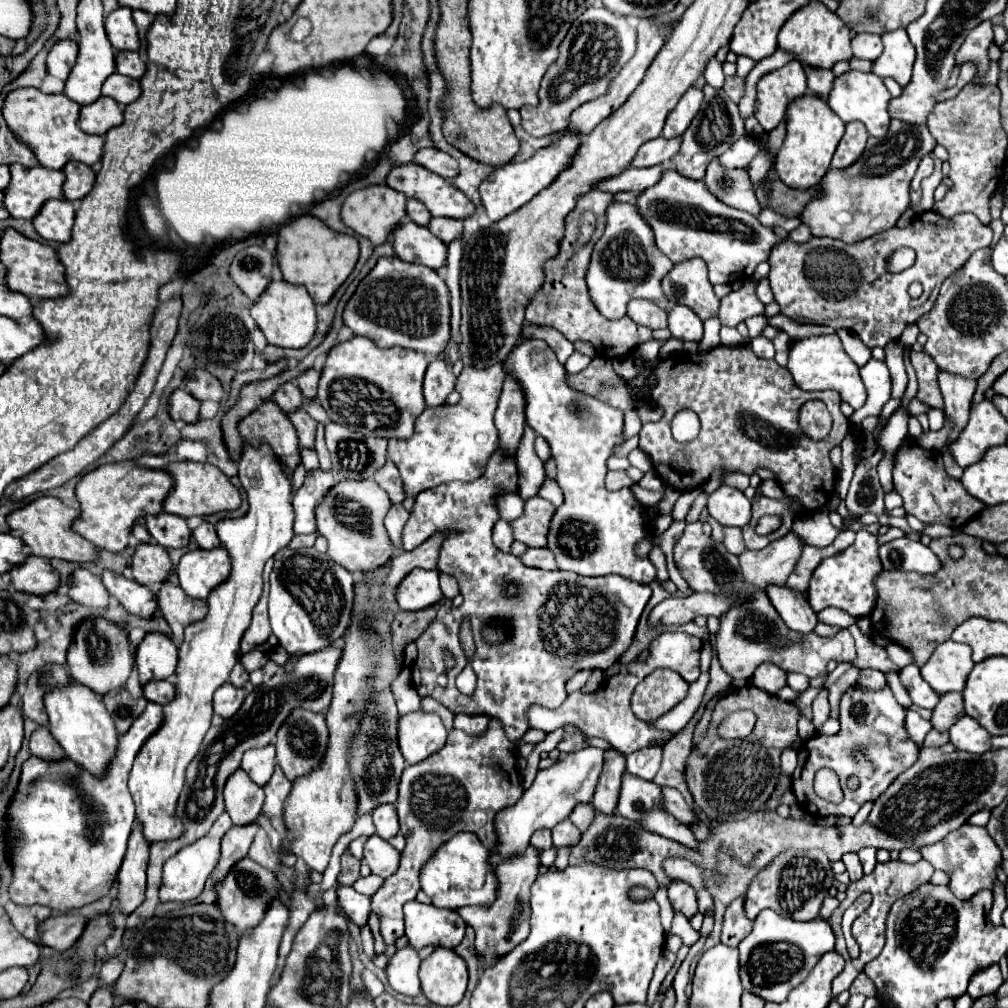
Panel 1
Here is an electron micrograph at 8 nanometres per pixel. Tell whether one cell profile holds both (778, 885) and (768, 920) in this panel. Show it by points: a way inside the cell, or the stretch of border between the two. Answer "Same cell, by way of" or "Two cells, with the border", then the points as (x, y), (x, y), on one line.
Two cells, with the border (753, 921), (765, 909), (774, 910), (774, 912), (777, 912), (784, 918), (792, 918), (792, 920), (797, 921), (810, 921), (819, 917)

